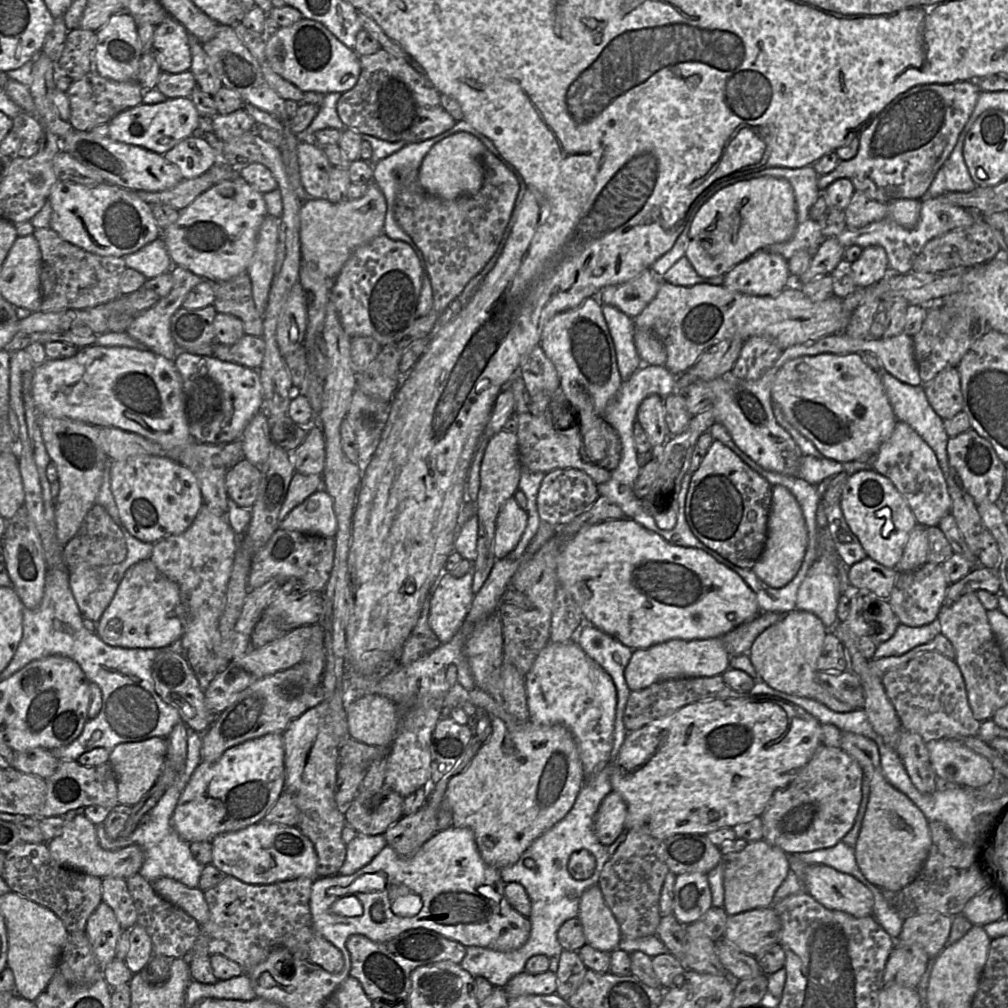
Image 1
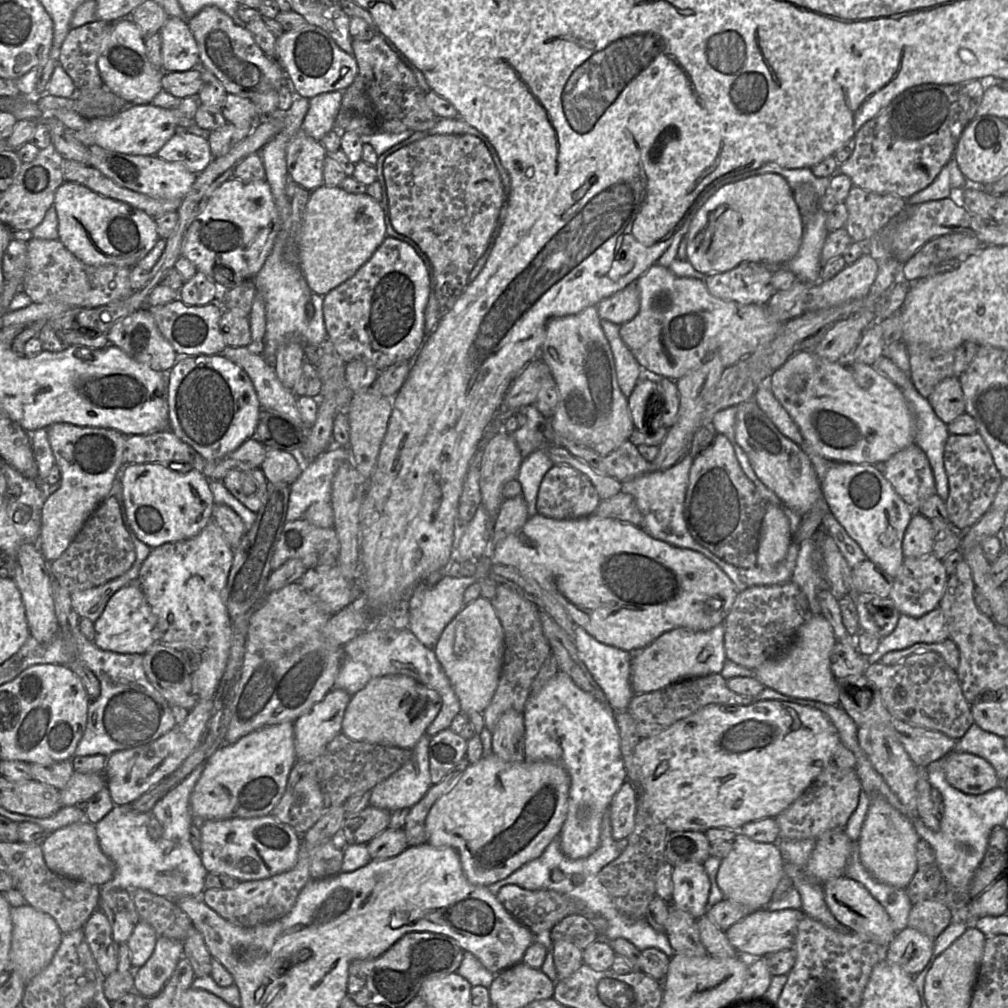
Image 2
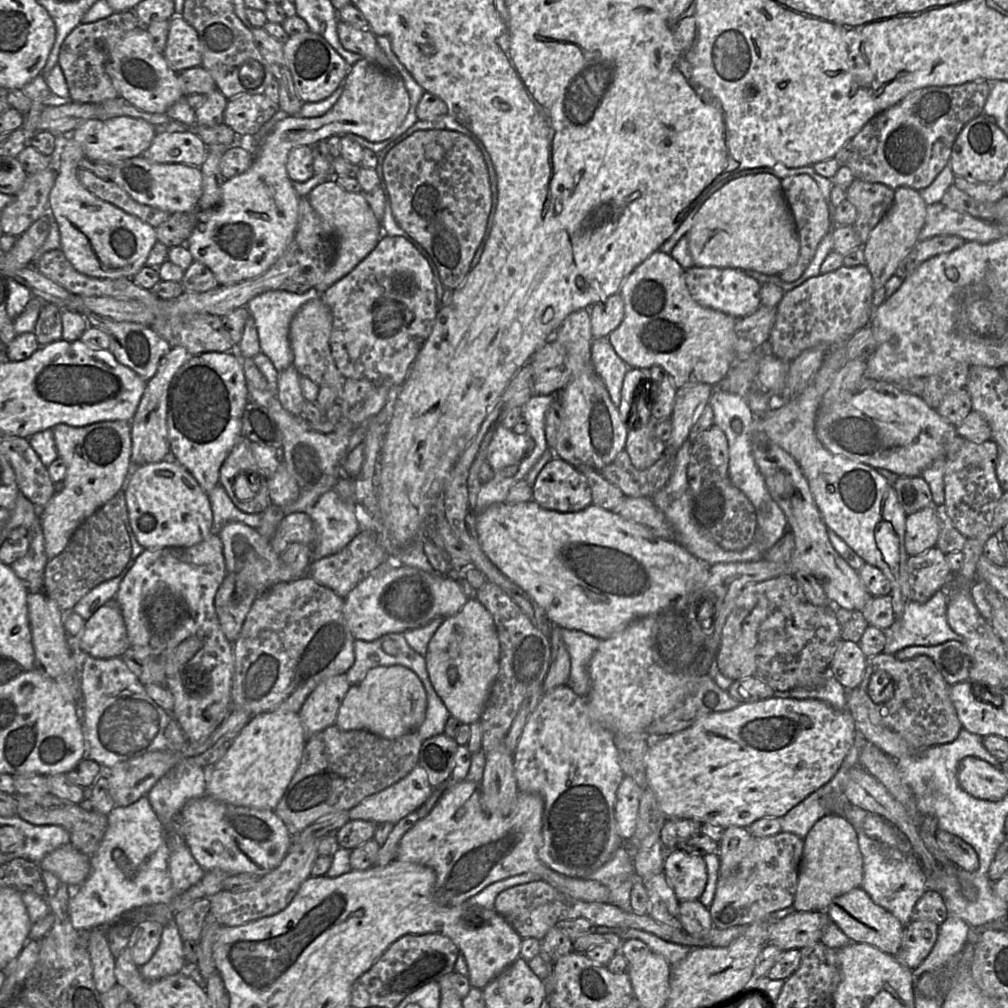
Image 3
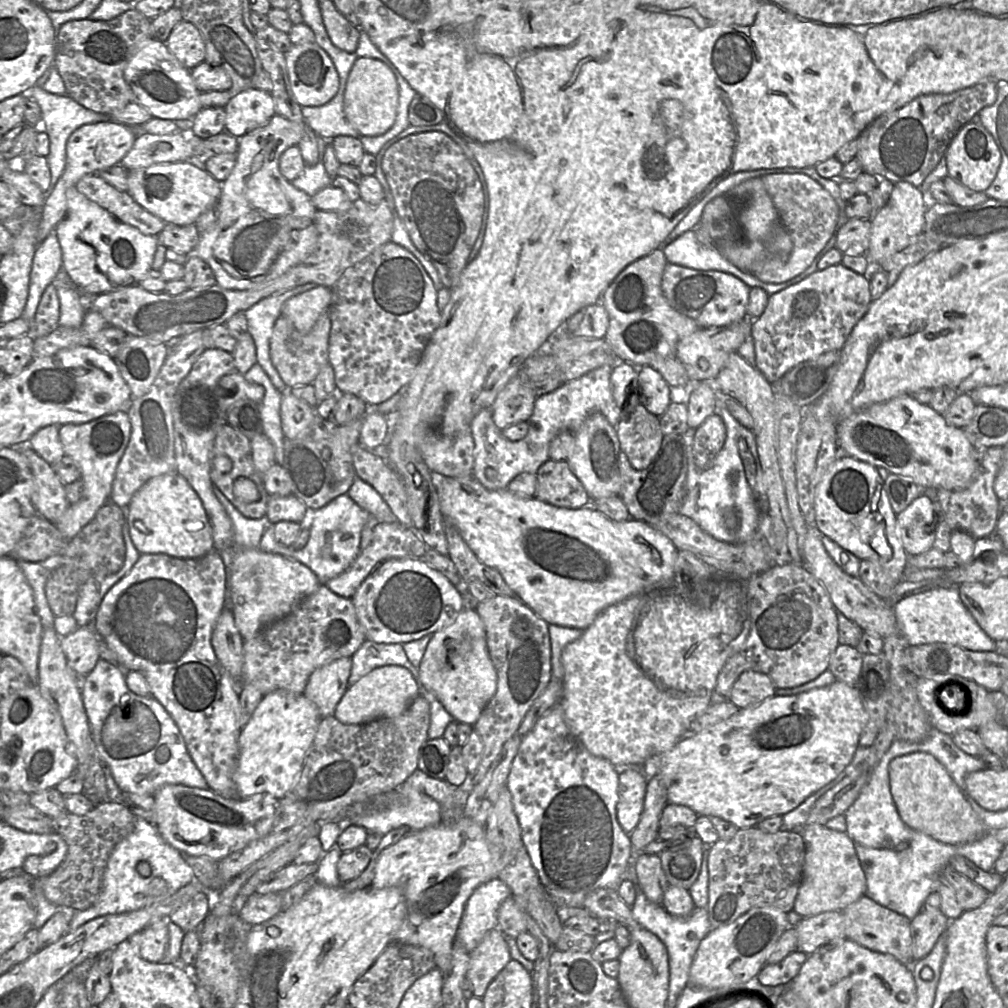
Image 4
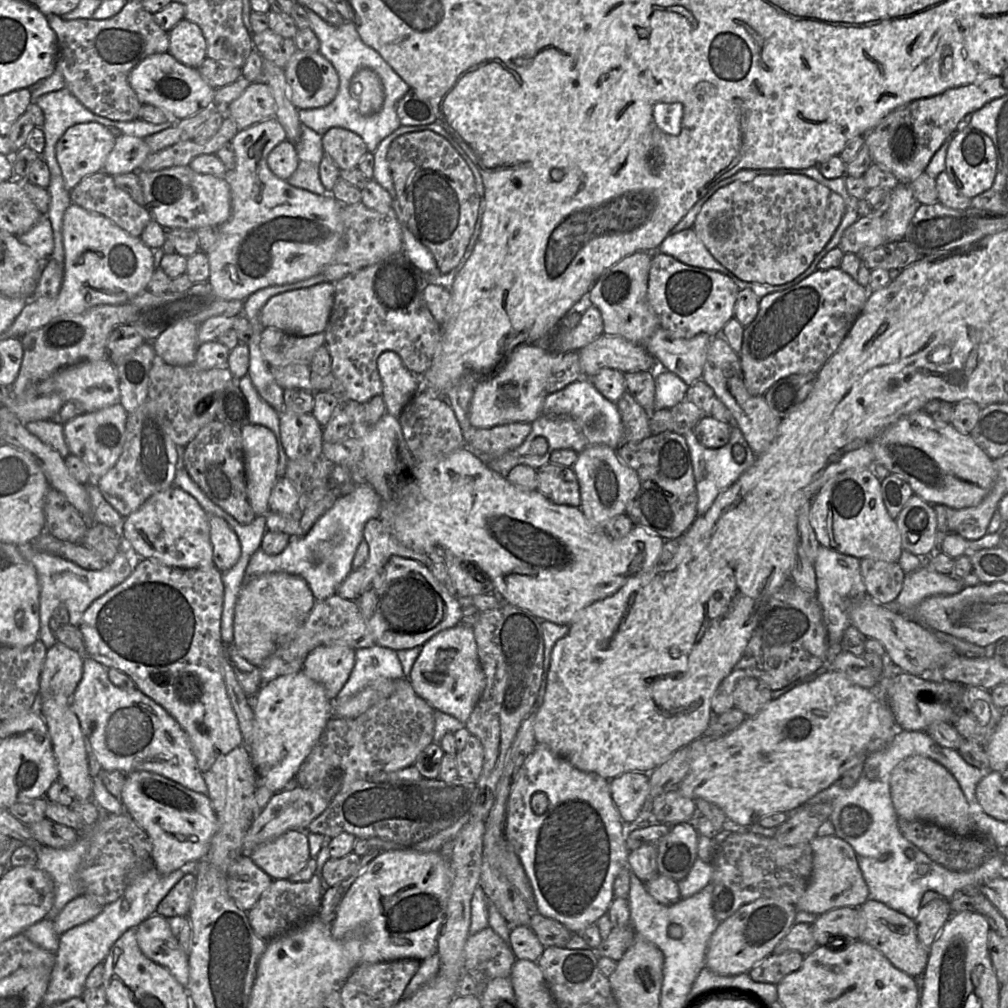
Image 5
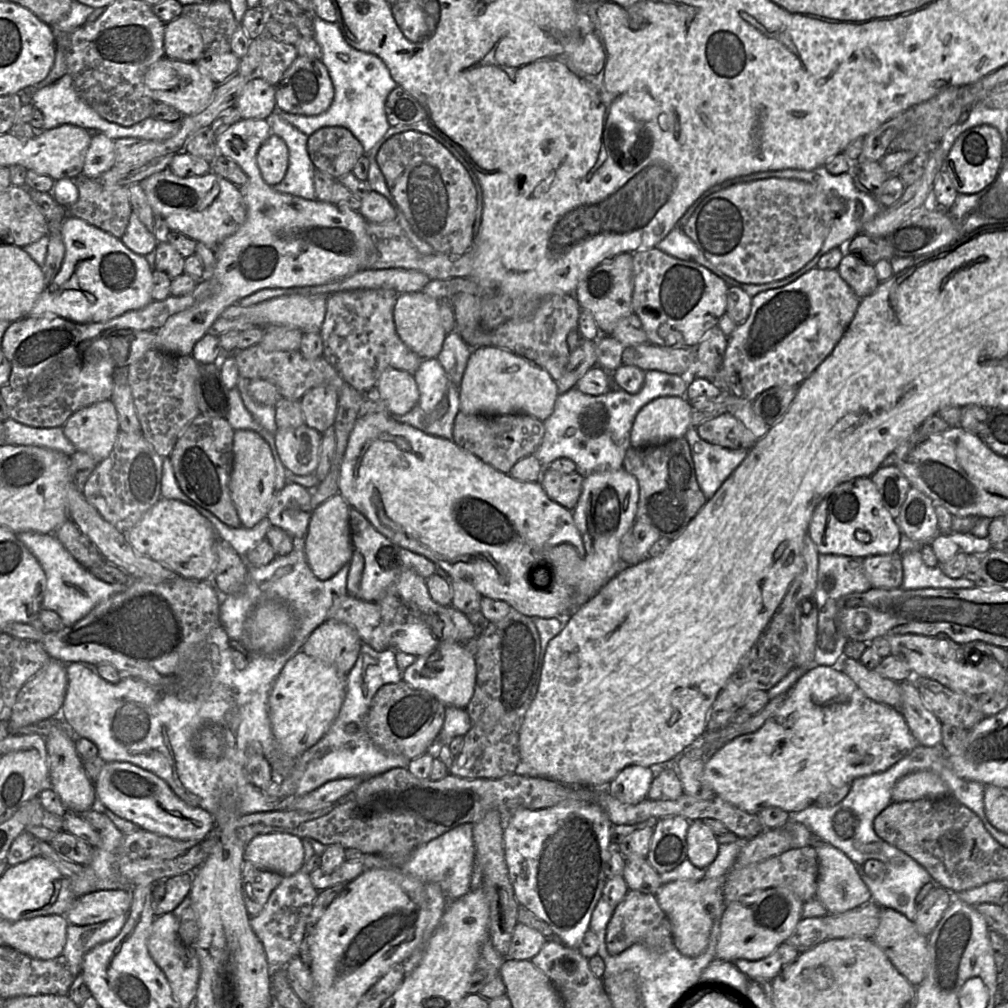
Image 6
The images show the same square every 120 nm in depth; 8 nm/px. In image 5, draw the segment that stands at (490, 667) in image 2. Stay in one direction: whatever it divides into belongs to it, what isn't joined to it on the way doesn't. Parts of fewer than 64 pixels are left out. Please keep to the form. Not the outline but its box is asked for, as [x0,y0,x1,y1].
[407,623,486,724]

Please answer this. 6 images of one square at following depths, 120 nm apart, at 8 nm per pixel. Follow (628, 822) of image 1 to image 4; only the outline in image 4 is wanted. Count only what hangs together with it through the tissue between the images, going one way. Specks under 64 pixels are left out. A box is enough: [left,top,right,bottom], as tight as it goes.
[649,680,867,829]

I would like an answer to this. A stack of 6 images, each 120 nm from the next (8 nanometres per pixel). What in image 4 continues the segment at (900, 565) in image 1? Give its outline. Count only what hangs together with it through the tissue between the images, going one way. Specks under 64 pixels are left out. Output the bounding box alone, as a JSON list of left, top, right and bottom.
[897,495,938,557]

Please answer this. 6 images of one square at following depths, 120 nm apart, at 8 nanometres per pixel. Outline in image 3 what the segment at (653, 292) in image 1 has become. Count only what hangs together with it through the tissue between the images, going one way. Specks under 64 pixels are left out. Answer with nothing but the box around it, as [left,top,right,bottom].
[589,293,624,339]

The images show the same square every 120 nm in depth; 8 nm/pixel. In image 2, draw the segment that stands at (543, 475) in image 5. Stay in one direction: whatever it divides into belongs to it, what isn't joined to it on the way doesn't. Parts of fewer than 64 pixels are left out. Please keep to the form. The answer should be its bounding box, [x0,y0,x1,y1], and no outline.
[536,464,600,519]

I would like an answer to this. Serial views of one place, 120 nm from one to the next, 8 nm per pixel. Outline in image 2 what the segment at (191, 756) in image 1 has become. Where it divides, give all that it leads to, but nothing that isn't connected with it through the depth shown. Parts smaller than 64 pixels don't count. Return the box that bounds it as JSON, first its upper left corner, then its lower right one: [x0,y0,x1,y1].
[94,764,208,899]

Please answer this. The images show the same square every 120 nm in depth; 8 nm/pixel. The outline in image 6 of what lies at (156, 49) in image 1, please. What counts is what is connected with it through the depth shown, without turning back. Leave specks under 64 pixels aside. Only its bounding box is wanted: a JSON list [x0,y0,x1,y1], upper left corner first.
[164,16,205,63]

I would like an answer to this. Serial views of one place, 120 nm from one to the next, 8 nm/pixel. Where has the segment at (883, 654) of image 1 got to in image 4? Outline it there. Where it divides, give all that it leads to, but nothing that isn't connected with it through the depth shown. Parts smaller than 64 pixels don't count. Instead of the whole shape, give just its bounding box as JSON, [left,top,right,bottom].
[894,587,997,651]

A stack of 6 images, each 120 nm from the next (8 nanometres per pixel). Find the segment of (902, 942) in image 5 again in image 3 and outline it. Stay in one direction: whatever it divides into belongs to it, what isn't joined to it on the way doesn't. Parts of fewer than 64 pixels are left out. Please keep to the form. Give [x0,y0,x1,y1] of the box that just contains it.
[826,888,905,955]

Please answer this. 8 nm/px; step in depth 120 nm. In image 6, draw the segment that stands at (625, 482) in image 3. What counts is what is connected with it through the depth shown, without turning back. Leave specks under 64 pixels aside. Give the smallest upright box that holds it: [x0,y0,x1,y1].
[623,437,707,540]

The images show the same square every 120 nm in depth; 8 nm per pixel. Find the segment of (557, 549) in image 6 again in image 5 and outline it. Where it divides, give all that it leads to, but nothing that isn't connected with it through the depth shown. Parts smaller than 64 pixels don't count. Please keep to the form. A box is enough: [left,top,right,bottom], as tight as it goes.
[572,445,640,529]

